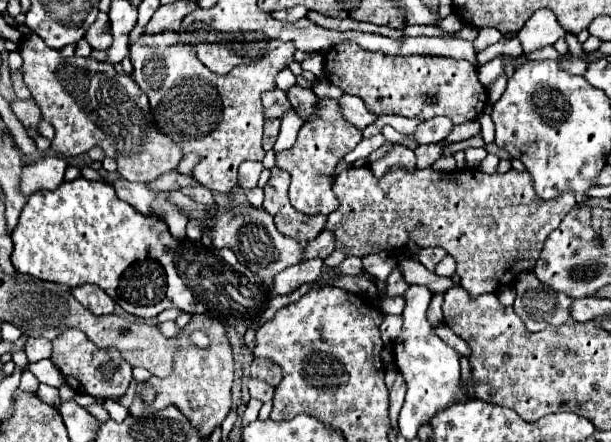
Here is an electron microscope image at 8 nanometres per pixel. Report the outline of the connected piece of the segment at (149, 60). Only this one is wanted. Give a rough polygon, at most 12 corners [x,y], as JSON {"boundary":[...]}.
{"boundary":[[173,30],[129,44],[159,130],[215,192],[263,160],[293,44],[215,76]]}

